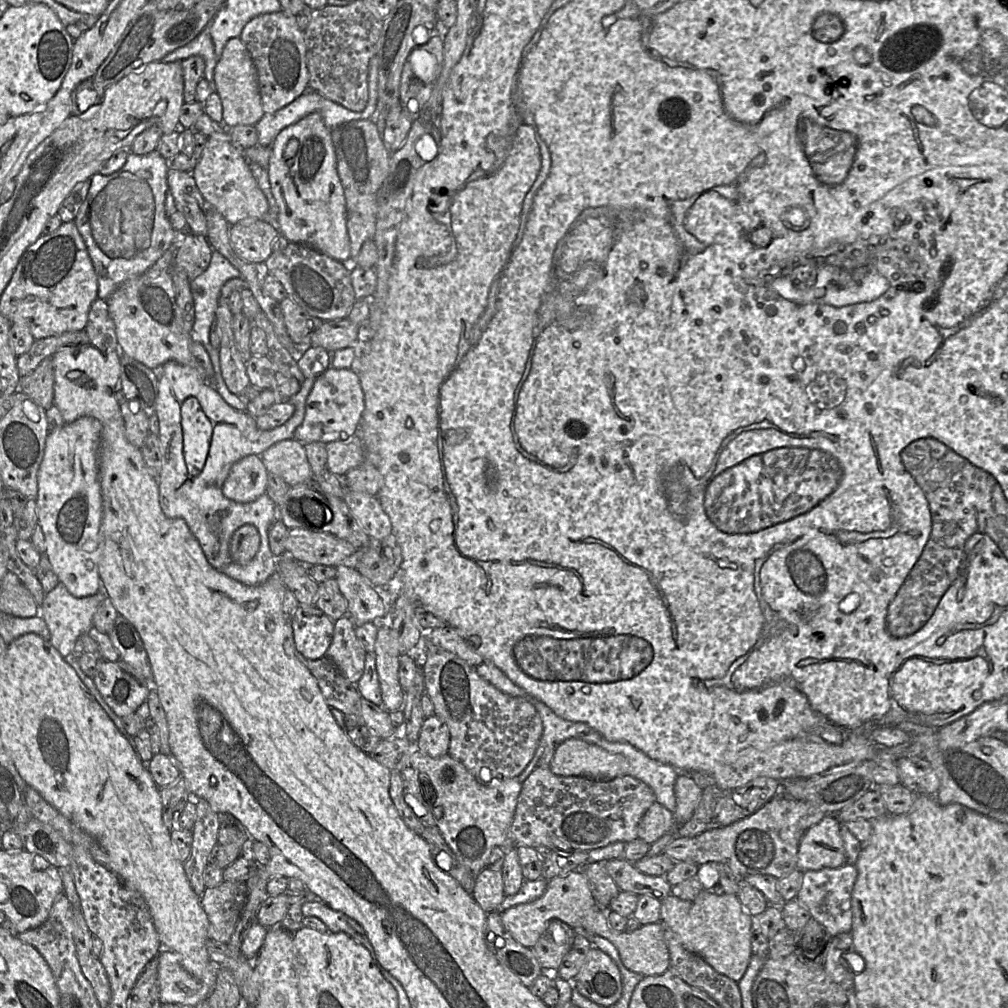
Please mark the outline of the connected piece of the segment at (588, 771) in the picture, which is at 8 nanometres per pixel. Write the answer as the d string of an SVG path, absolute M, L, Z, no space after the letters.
M576 738L560 743L550 764L550 770L557 776L583 776L594 780L624 776L628 769L629 762L624 755L610 753Z

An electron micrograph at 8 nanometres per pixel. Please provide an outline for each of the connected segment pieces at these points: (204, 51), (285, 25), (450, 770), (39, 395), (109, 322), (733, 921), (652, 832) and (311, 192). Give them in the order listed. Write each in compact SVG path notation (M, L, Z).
M210 23L191 42L167 54L161 62L182 61L190 56L201 56L205 61L204 79L209 82L212 92L216 92L214 69L217 63L215 48L209 31Z
M284 10L260 14L244 26L239 38L247 47L256 66L261 103L265 113L276 112L309 88L304 31L298 27L296 16Z
M419 749L411 755L410 763L413 768L420 772L420 781L422 780L421 775L425 775L437 793L437 801L433 807L432 814L436 819L441 835L457 859L463 865L467 866L476 877L483 869L494 847L501 846L507 854L515 846L510 840L510 827L514 819L518 797L522 788L522 783L520 783L517 777L493 779L488 784L482 784L477 781L475 776L461 762L455 760L449 754L432 758L422 753Z
M51 357L44 359L29 375L20 380L23 393L45 411L54 404L54 365Z
M97 298L92 303L85 331L89 337L90 345L101 352L111 352L119 348L115 323L105 300Z
M702 890L692 901L669 894L661 902L661 920L675 932L689 952L700 956L716 972L738 982L744 975L751 955L753 917L741 904L738 895L717 895Z
M656 801L648 808L638 824L638 838L653 844L675 828L674 812Z
M317 112L308 114L282 129L271 145L268 175L279 213L276 226L289 242L306 244L343 263L351 262L350 239L347 231L347 210L344 189L337 172L336 154L331 131Z

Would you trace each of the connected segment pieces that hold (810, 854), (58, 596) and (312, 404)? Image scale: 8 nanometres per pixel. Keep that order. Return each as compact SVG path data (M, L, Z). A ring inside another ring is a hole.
M826 815L810 827L800 840L797 869L801 872L823 868L839 868L847 863L841 823L833 815Z
M101 578L98 592L90 596L77 598L67 590L62 582L59 582L53 590L45 595L39 614L43 617L49 629L49 642L63 658L72 653L78 638L87 633L89 628L93 626L93 616L107 596L107 590Z
M330 366L317 377L305 404L303 422L294 432L293 439L303 444L323 442L328 444L358 434L365 408L364 393L355 368L337 369Z

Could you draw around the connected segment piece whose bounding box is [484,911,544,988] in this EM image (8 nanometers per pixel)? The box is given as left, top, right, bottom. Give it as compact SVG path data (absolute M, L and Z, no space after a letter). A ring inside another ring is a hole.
M500 912L488 913L484 937L492 954L527 988L544 972L533 951L517 942L504 927Z

